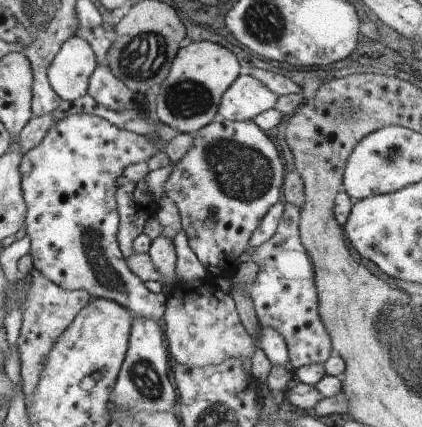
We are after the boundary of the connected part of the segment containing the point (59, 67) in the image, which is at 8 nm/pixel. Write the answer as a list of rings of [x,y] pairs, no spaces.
[[[73,35],[60,48],[47,71],[52,89],[62,101],[72,103],[88,93],[89,79],[97,64],[90,44]]]

